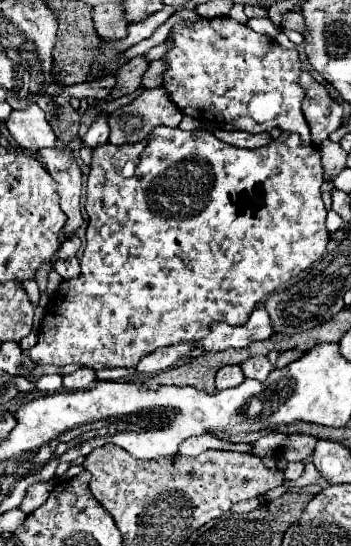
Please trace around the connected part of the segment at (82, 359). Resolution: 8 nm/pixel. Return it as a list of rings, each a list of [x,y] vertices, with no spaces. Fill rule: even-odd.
[[[156,126],[146,140],[136,144],[114,146],[110,142],[94,148],[90,174],[88,174],[88,190],[86,190],[86,212],[90,216],[90,224],[86,228],[86,250],[80,260],[80,276],[72,280],[64,280],[58,292],[50,298],[46,306],[46,316],[40,326],[38,342],[24,354],[36,364],[78,364],[94,370],[100,368],[118,368],[118,366],[138,366],[138,362],[150,354],[152,350],[186,342],[186,340],[202,340],[214,322],[226,322],[240,326],[246,322],[256,304],[264,302],[270,294],[280,290],[290,278],[298,276],[302,270],[308,270],[314,262],[322,258],[328,246],[328,230],[326,230],[326,208],[320,196],[322,178],[320,152],[312,146],[302,146],[296,134],[282,132],[270,146],[248,150],[222,142],[210,130],[180,130],[168,126]]]

